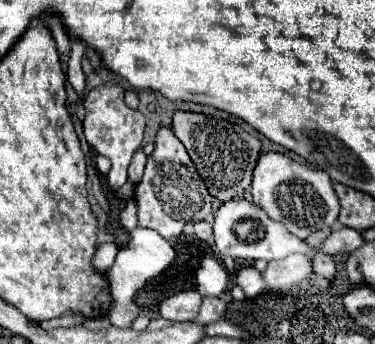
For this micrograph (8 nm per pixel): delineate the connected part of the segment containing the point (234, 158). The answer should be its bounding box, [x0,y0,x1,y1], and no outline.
[172,110,260,202]

